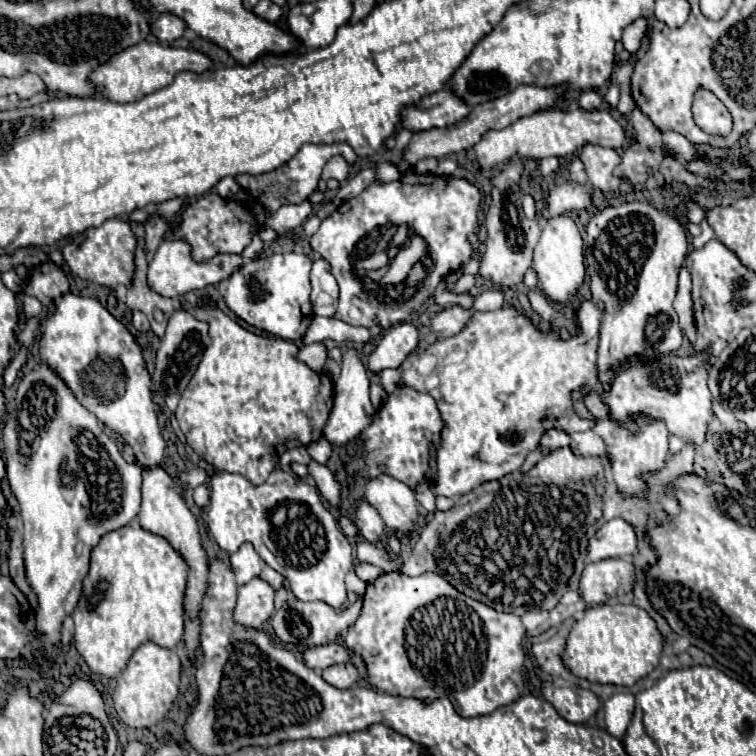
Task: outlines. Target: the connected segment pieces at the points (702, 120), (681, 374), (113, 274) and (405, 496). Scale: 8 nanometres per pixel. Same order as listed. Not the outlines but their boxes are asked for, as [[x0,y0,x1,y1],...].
[[693,88,733,136],[603,353,715,446],[61,218,137,288],[365,474,419,536]]

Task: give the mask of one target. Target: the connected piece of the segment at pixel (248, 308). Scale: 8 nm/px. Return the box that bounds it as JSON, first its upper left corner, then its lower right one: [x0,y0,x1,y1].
[225,254,313,340]

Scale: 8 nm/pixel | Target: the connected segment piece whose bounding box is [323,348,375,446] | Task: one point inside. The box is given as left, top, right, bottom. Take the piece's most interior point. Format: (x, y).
(352, 412)

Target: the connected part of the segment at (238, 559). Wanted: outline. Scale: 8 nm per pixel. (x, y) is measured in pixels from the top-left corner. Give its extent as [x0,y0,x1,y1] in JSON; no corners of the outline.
[229,544,263,586]

